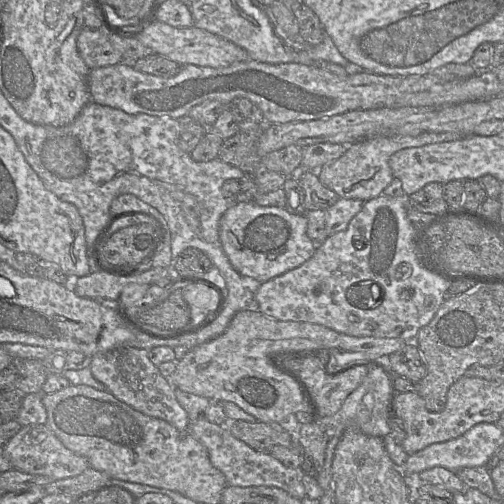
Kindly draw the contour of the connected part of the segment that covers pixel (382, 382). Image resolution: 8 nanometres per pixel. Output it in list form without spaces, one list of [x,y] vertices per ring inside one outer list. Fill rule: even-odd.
[[[378,362],[369,364],[368,374],[362,383],[347,396],[335,414],[329,417],[317,417],[314,414],[314,422],[328,436],[328,444],[325,450],[326,465],[322,466],[322,469],[316,477],[324,493],[332,493],[332,469],[330,470],[330,460],[332,460],[332,463],[336,446],[346,431],[358,431],[368,436],[381,438],[391,432],[391,390],[389,379],[384,370],[377,364]]]

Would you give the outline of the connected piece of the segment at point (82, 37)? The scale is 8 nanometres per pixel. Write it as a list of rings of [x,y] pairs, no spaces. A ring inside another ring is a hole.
[[[82,28],[77,38],[77,48],[90,70],[122,64],[124,61],[122,54],[112,46],[109,33],[103,28]]]

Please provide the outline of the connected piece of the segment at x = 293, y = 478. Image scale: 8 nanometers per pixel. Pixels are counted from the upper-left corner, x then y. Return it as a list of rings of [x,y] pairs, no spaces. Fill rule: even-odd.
[[[197,419],[190,423],[189,433],[206,448],[211,464],[224,474],[228,486],[270,486],[280,488],[297,499],[306,497],[302,483],[303,471],[284,466],[270,453],[254,450],[234,437],[224,425]]]

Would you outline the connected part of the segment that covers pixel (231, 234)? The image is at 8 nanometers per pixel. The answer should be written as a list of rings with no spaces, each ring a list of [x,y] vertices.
[[[254,202],[234,203],[226,210],[219,222],[219,239],[233,268],[261,283],[299,267],[317,249],[317,243],[307,235],[305,214],[291,214],[285,208],[263,207]]]

